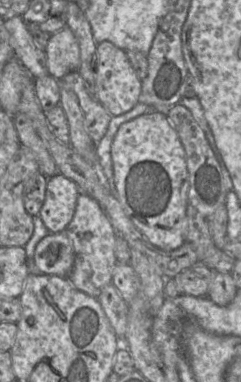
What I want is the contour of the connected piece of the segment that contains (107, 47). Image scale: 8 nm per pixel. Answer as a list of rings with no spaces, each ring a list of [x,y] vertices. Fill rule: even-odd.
[[[109,41],[97,43],[96,47],[96,99],[112,116],[122,115],[139,103],[142,80],[138,77],[126,51]]]

